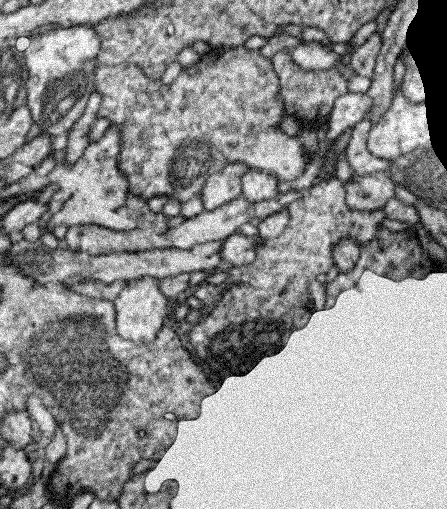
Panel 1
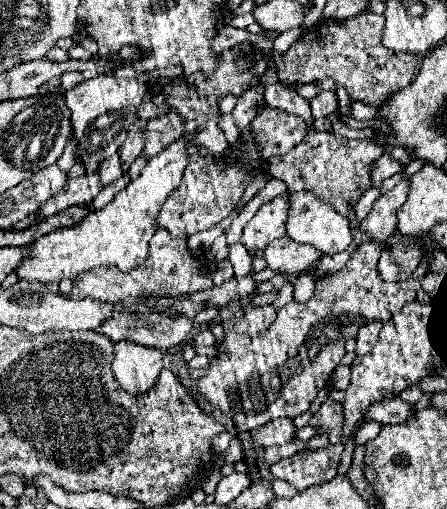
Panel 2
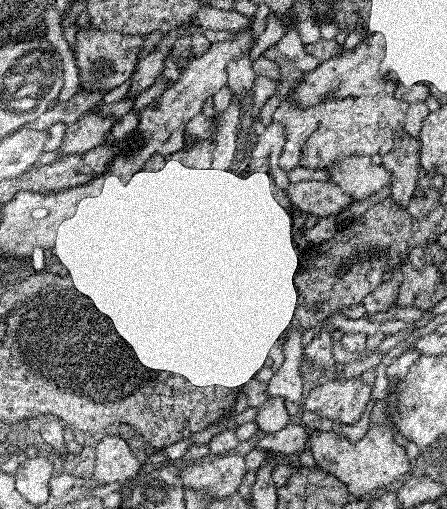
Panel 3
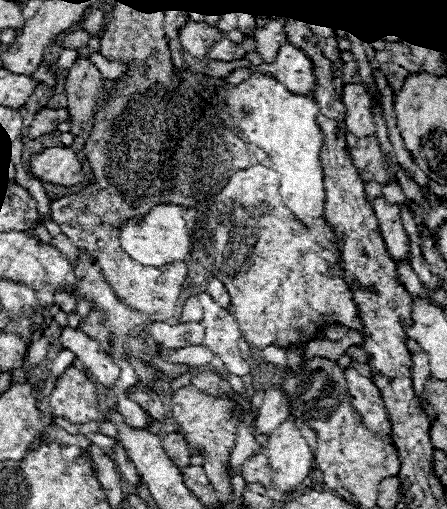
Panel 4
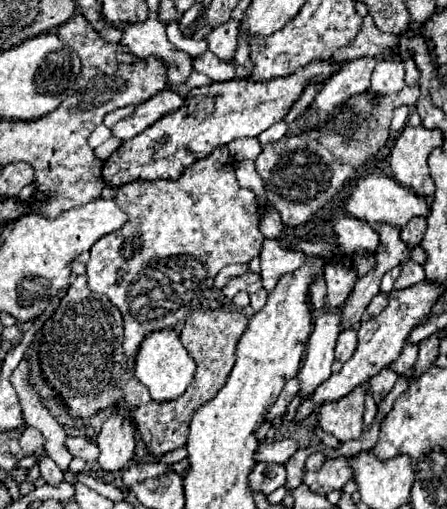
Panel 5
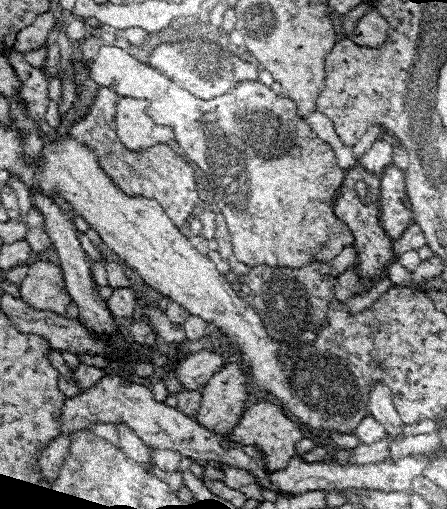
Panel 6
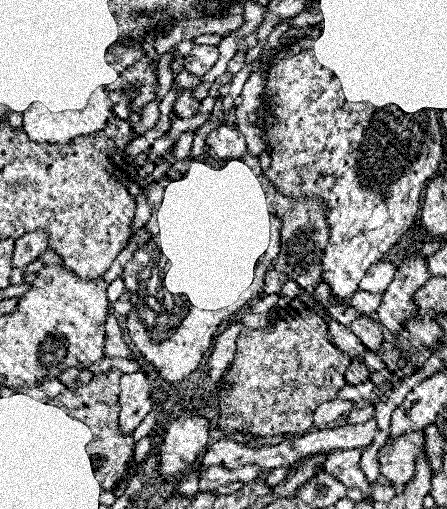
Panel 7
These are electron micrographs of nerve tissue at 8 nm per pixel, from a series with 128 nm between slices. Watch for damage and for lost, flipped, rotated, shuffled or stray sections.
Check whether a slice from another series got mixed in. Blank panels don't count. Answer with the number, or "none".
none

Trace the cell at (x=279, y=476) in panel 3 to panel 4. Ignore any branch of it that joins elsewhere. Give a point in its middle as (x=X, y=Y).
(x=5, y=349)

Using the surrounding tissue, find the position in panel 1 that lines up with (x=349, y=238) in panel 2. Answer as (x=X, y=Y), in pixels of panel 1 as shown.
(x=320, y=176)

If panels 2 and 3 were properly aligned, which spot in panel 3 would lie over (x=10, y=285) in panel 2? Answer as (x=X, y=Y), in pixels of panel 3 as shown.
(x=3, y=240)

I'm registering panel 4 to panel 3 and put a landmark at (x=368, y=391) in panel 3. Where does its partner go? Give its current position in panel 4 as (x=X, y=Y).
(x=83, y=425)

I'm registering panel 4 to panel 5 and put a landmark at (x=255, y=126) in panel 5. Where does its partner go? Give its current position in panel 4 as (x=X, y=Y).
(x=369, y=355)

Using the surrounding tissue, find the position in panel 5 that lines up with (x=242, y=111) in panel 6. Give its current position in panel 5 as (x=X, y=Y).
(x=120, y=285)

